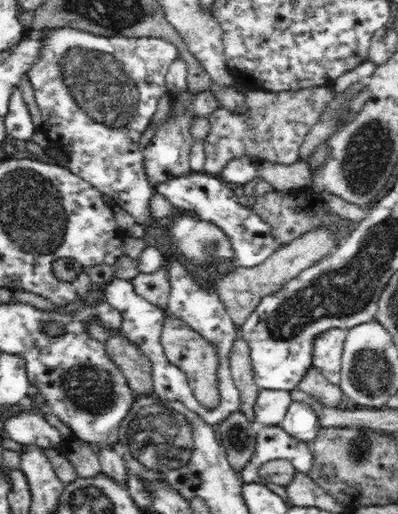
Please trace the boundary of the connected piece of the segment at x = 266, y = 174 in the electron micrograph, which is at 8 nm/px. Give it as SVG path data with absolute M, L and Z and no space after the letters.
M262 160L257 166L259 180L268 182L275 189L289 191L290 189L312 188L314 170L304 161L297 161L291 164L287 170L277 167Z

